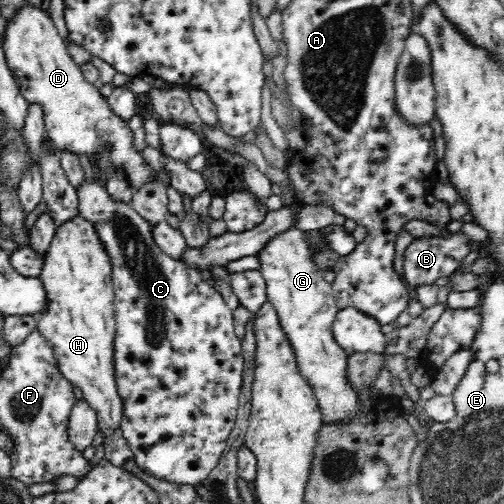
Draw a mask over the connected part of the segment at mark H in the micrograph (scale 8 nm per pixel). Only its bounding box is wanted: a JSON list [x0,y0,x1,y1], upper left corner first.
[36,214,122,436]

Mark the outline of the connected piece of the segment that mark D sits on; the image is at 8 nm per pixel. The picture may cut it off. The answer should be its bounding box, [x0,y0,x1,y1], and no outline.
[4,1,152,190]

